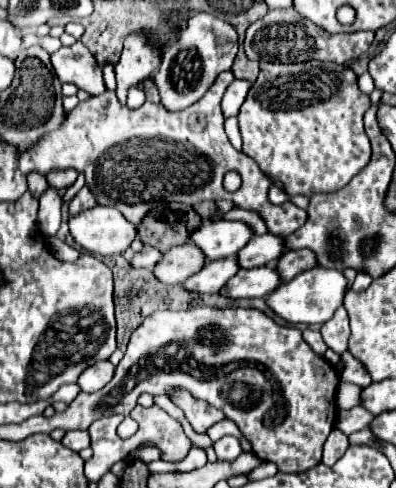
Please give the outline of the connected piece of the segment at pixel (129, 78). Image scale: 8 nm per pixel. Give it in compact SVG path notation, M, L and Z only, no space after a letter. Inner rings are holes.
M145 32L129 34L123 54L115 66L117 74L117 98L125 104L127 88L153 74L161 64L161 48L153 46Z

